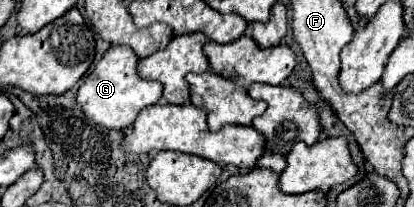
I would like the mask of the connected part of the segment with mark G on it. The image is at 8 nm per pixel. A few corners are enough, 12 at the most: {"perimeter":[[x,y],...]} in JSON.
{"perimeter":[[111,46],[83,78],[77,104],[121,130],[157,104],[129,46]]}

